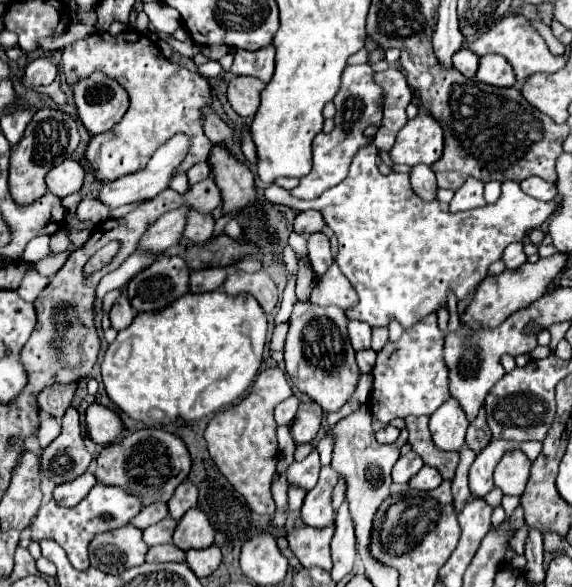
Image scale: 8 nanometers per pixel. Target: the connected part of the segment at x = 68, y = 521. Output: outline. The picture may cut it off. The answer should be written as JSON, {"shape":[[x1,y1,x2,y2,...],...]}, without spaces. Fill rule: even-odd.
{"shape":[[98,482,78,506,62,508,54,500,44,502,28,528,30,528,30,536,34,542,38,542,42,538,54,538,66,550,72,566,78,570,86,570,90,566,88,546,90,546,92,538,102,532,110,532,110,530,126,526,140,510,142,510,140,498,128,494,122,488,106,486,106,484]]}

